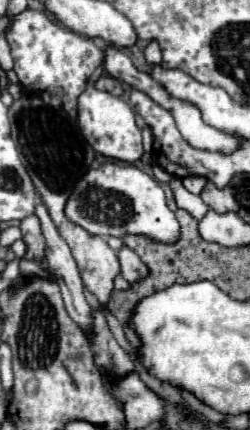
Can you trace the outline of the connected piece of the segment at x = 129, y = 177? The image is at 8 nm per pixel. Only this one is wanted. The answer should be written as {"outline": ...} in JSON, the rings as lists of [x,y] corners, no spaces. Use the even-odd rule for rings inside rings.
{"outline":[[[108,160],[100,169],[90,169],[76,183],[66,205],[66,217],[88,229],[88,233],[96,233],[100,237],[144,235],[150,241],[166,245],[180,239],[180,225],[174,211],[166,205],[164,189],[152,175],[124,161]]]}

